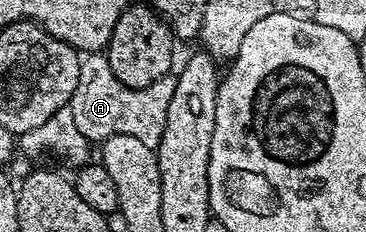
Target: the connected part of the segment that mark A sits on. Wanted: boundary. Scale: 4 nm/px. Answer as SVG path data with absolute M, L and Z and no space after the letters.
M85 53L80 59L78 88L74 92L70 103L74 122L77 124L79 131L82 132L82 136L92 144L103 143L104 139L109 138L111 134L125 134L126 136L134 136L136 139L142 140L142 144L147 146L159 147L162 140L162 132L166 128L166 108L170 108L170 99L174 97L175 87L176 80L172 76L159 78L154 80L154 84L150 84L146 88L138 88L137 90L124 86L118 80L118 76L114 76L108 59L103 53Z

